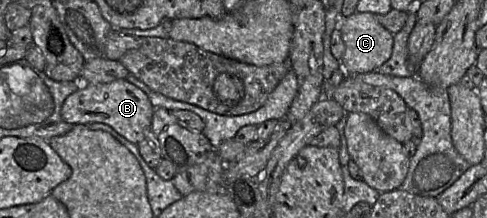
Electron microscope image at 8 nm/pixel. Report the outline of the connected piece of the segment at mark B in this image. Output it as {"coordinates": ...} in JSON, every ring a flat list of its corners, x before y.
{"coordinates":[[118,79,107,83,82,84,64,100,61,116,72,125,105,123,128,141,137,144,151,128,153,111,152,103,141,89,126,79]]}

